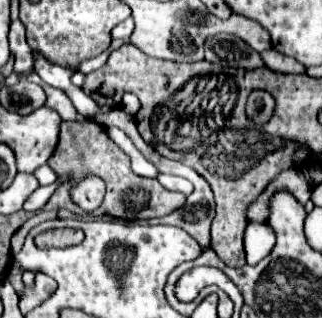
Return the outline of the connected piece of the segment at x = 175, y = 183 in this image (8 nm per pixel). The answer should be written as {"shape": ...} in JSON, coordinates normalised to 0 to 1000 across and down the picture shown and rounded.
{"shape":[[[494,544],[494,550],[488,550],[488,569],[494,569],[519,601],[562,601],[568,613],[593,613],[593,607],[599,607],[599,582],[593,582],[581,563],[568,563],[568,557]]]}

